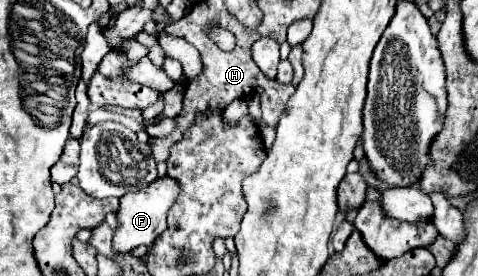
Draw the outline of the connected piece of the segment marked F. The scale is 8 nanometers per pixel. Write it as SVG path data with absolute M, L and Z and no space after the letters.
M168 176L158 178L158 182L152 182L144 190L138 190L138 192L122 196L120 206L116 210L118 226L116 226L114 236L112 236L114 254L128 254L136 246L142 246L142 244L150 246L164 232L166 214L168 214L168 210L170 210L174 200L176 200L176 184Z

